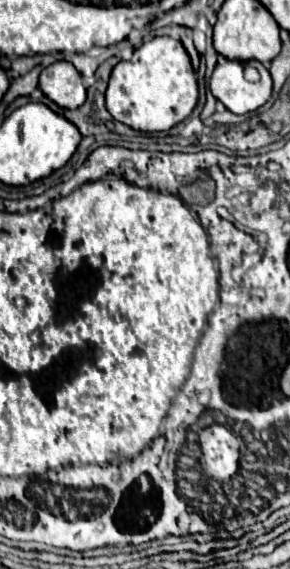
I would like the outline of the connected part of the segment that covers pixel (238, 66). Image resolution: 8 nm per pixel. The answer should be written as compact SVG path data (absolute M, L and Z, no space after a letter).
M220 59L210 77L212 95L236 115L256 111L270 99L270 93L272 93L272 79L268 69L262 63L252 61L252 67L260 71L260 81L256 83L246 81L244 67L246 65L242 61Z

